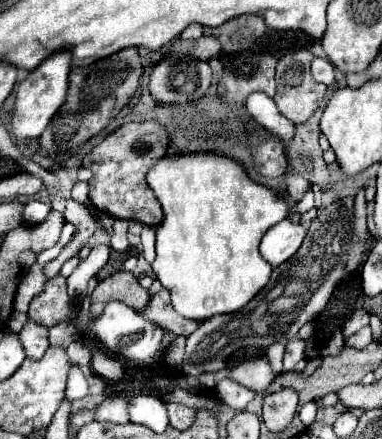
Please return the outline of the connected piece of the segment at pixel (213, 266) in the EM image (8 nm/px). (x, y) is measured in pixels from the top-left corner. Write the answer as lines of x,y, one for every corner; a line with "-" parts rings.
213,153
165,155
153,163
147,183
163,207
163,221
155,227
157,257
153,261
153,273
171,291
173,309
193,321
207,321
217,313
233,313
245,307
265,287
273,271
261,257
259,243
267,229
289,217
293,209
287,207
281,195
251,181
237,161

